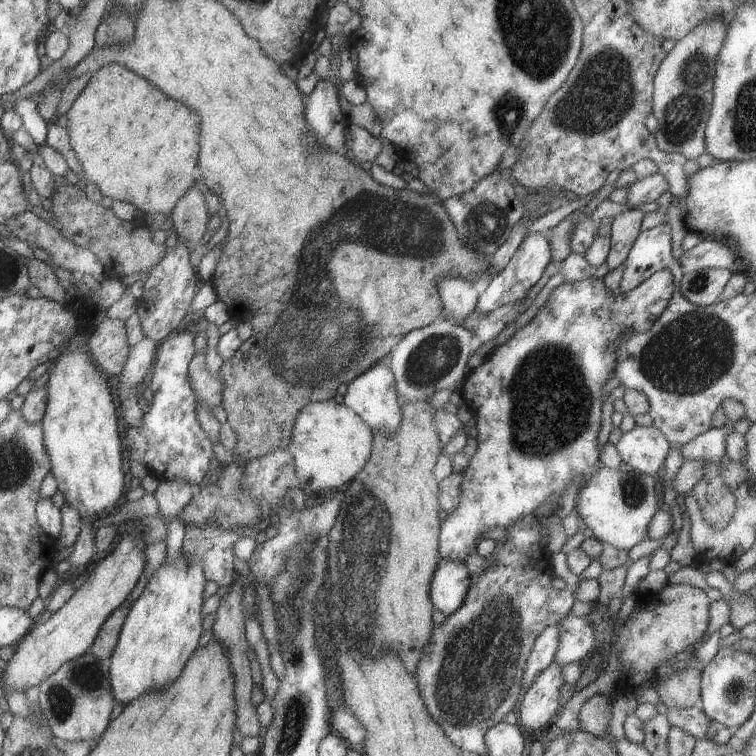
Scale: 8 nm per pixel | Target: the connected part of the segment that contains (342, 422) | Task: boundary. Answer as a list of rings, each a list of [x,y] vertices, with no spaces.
[[[330,399],[311,401],[302,408],[293,428],[288,451],[294,460],[302,489],[341,491],[368,464],[372,446],[373,429],[351,408]]]

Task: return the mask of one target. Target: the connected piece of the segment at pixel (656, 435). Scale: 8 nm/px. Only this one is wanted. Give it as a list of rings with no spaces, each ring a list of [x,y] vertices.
[[[637,425],[624,434],[616,448],[624,463],[634,470],[660,478],[671,443],[656,426]]]

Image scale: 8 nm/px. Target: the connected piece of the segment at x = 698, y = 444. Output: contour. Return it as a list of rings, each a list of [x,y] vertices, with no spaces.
[[[726,424],[722,428],[712,427],[708,432],[697,436],[678,447],[684,460],[712,461],[724,458],[726,452],[726,436],[732,432],[733,425]]]

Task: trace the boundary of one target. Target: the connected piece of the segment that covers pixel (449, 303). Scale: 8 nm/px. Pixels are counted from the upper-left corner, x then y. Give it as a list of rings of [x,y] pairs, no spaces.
[[[446,276],[438,280],[436,290],[446,310],[446,320],[454,325],[464,324],[477,308],[479,292],[474,283],[460,276]]]

